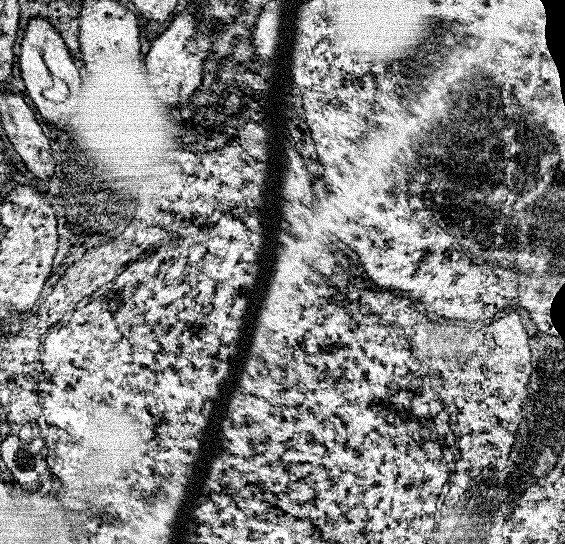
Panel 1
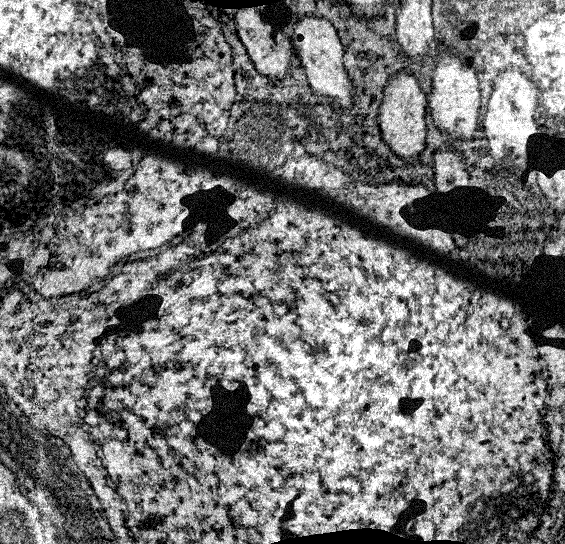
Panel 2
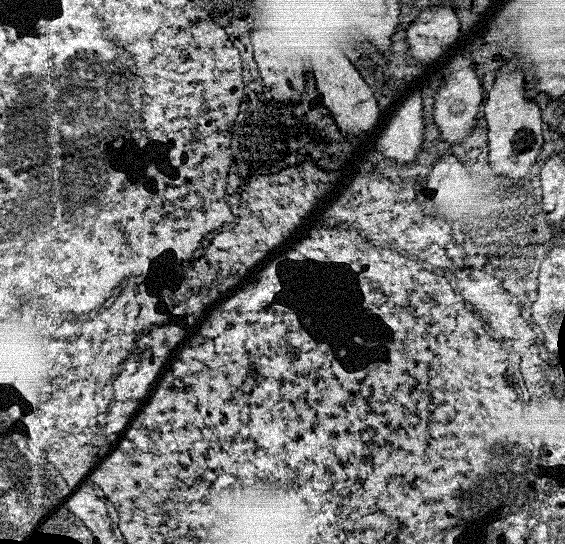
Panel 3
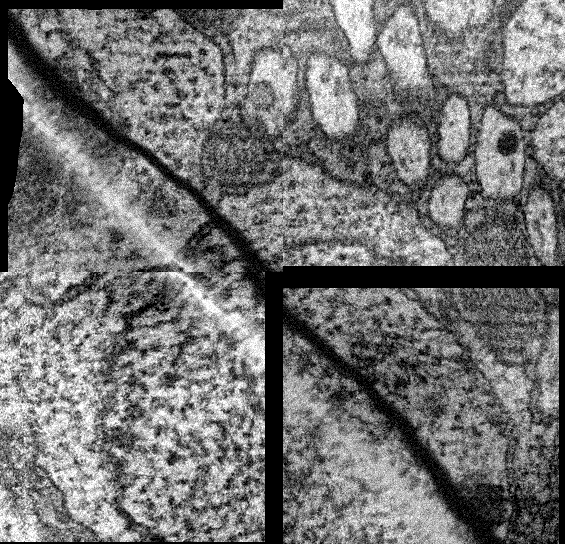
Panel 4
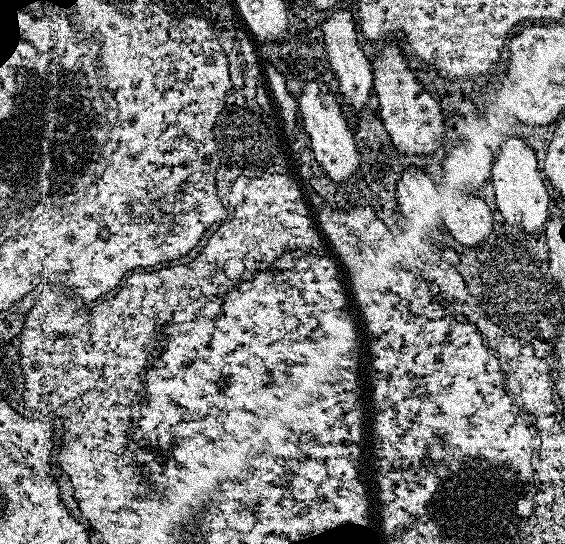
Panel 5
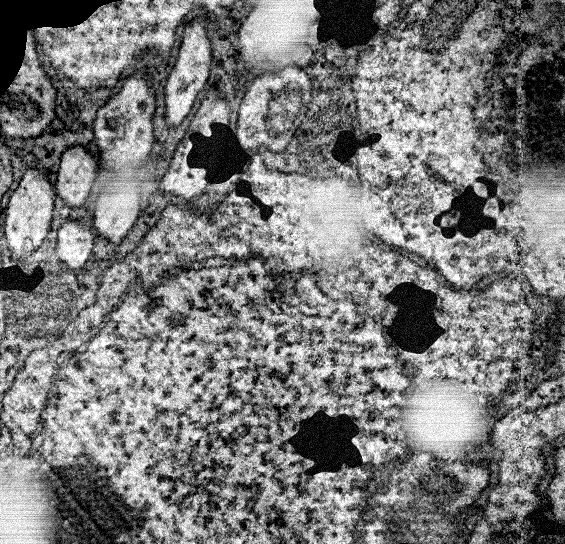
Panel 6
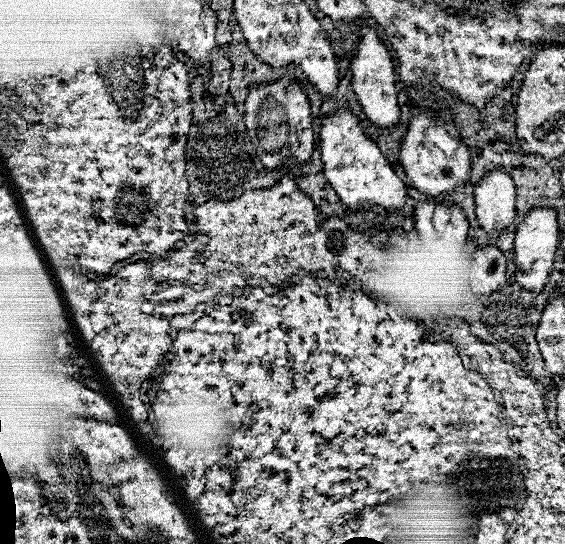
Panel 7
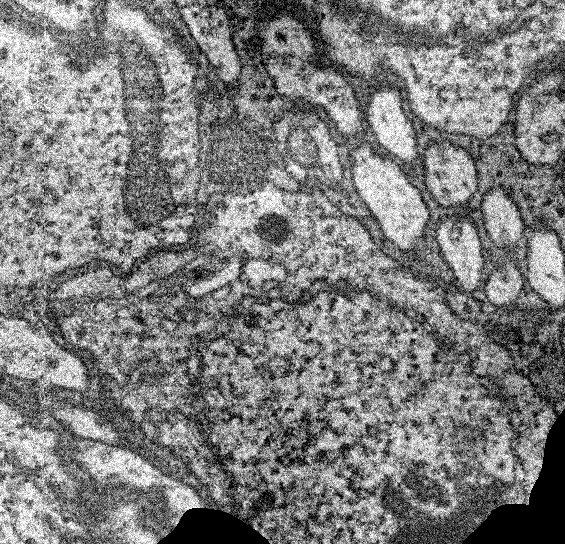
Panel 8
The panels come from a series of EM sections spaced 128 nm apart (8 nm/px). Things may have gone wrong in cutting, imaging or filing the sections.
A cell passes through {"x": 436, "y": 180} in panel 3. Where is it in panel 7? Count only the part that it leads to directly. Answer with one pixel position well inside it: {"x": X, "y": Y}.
{"x": 487, "y": 268}

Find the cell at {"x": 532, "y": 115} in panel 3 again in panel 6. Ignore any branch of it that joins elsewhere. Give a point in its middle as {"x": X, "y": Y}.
{"x": 30, "y": 210}

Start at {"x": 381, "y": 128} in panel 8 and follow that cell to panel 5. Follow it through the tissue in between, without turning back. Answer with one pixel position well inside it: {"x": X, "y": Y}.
{"x": 356, "y": 80}

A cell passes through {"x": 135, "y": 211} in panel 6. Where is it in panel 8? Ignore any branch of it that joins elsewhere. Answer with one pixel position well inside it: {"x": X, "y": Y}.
{"x": 457, "y": 237}

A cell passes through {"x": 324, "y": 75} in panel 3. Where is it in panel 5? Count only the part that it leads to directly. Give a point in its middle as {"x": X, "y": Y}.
{"x": 335, "y": 148}

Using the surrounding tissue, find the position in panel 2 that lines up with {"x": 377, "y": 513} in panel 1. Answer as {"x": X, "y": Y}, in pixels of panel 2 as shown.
{"x": 175, "y": 476}

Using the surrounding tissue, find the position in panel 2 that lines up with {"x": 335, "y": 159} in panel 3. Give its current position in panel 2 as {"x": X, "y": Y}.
{"x": 317, "y": 155}

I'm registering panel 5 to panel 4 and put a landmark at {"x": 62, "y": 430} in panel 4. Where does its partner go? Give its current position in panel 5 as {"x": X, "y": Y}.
{"x": 81, "y": 433}

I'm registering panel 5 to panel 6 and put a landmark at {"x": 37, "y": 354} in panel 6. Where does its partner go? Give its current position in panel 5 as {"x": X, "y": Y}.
{"x": 520, "y": 349}

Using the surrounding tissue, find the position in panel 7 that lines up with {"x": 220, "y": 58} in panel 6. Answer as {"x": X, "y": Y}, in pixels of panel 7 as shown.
{"x": 334, "y": 40}

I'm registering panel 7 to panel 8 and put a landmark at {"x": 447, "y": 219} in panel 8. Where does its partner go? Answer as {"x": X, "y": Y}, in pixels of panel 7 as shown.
{"x": 434, "y": 219}

